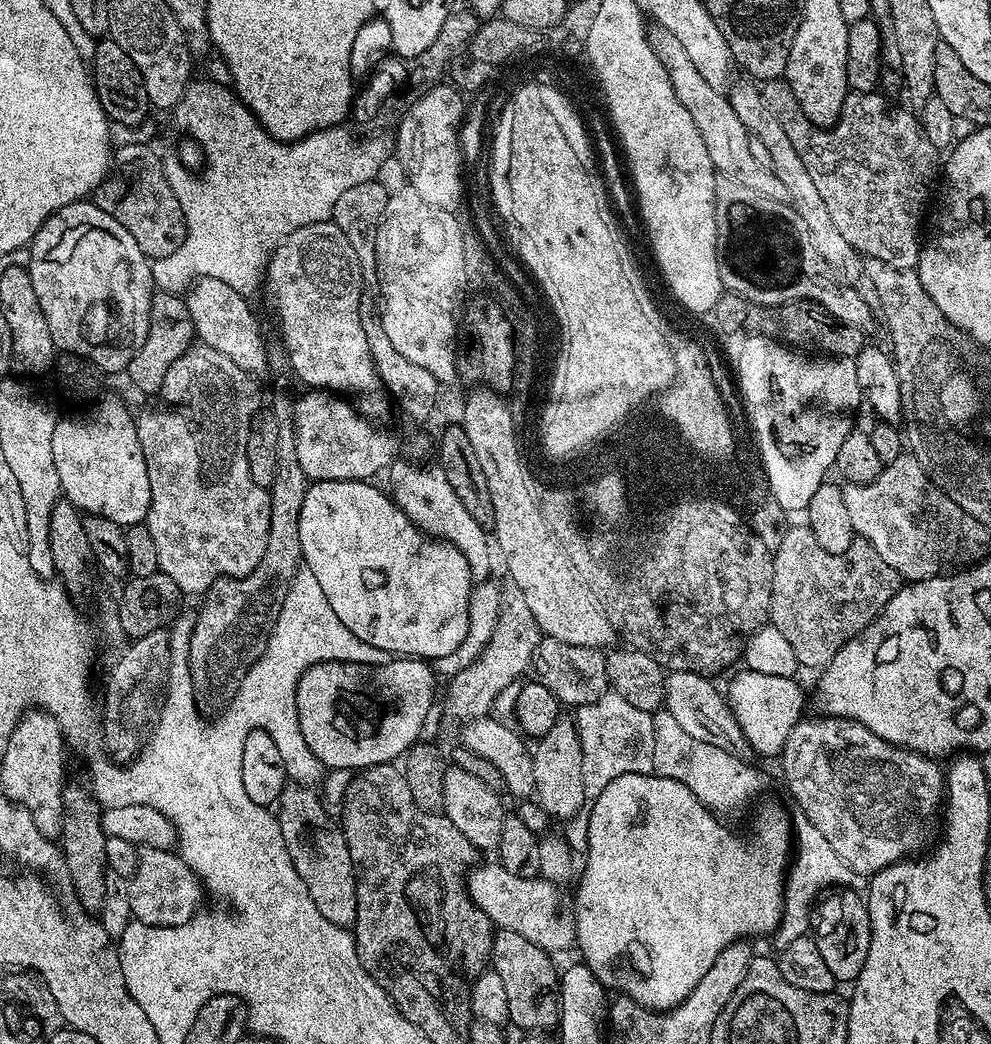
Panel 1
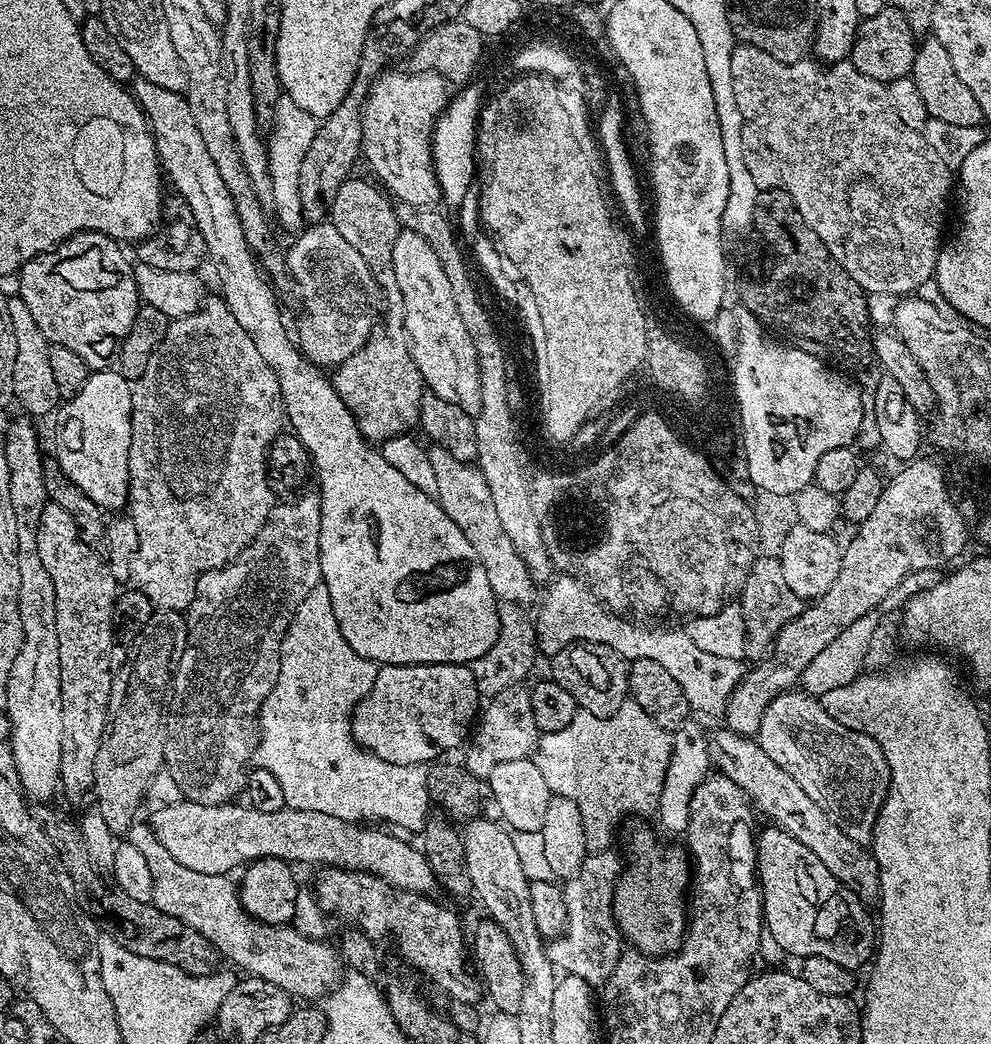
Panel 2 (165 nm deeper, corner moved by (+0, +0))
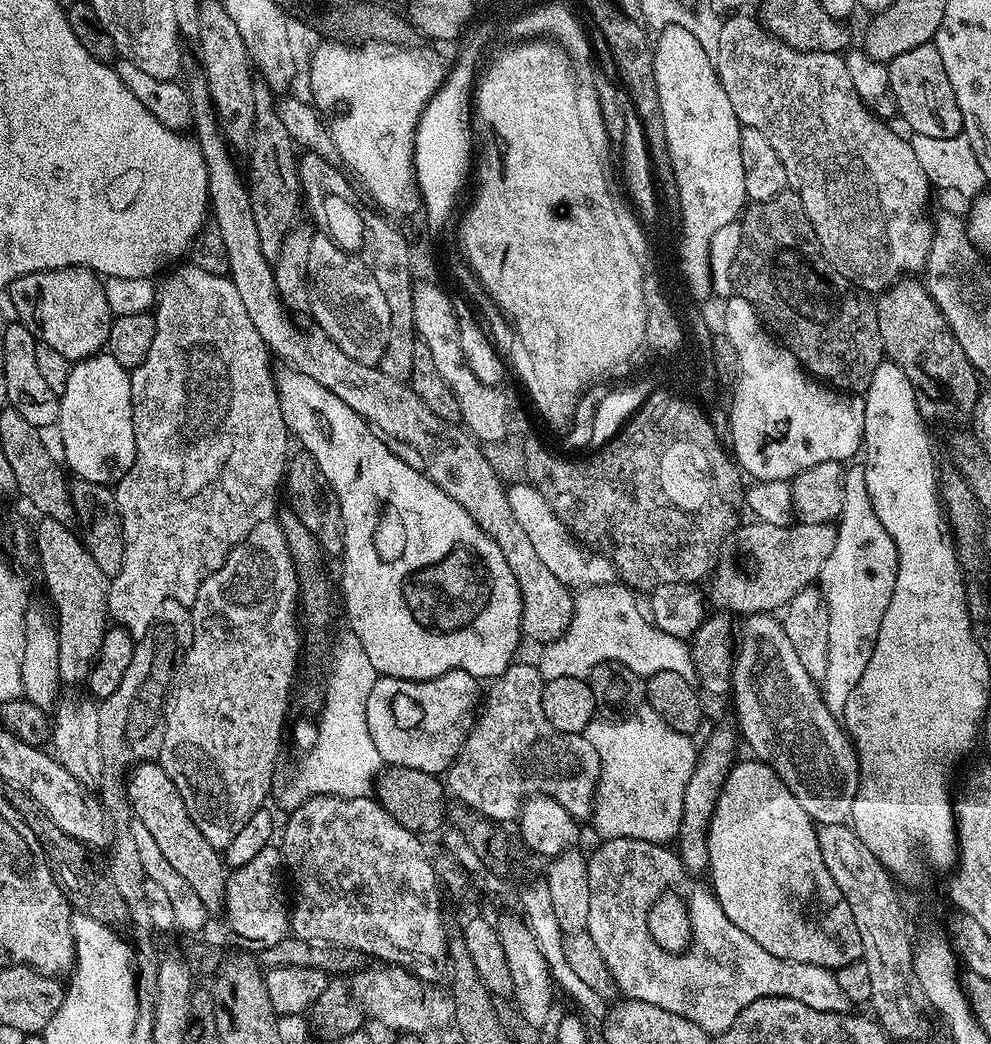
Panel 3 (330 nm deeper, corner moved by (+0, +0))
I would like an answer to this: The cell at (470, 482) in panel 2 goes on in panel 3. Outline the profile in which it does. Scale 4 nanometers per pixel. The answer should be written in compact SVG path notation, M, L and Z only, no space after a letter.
M197 78L190 84L190 95L194 139L202 150L208 171L210 216L215 228L220 231L222 239L226 242L226 252L230 254L228 273L234 286L238 286L238 294L246 306L246 314L250 314L250 322L254 322L254 330L262 334L262 342L266 342L266 346L275 357L281 356L284 359L281 361L287 367L294 368L302 374L310 374L310 378L314 378L314 382L319 382L321 386L326 386L330 394L338 394L338 398L342 398L342 402L346 402L350 410L354 410L365 422L371 424L377 433L383 434L387 439L398 439L399 442L406 443L422 456L424 475L430 477L434 486L438 486L438 490L446 490L446 494L450 494L450 498L454 498L454 502L458 502L458 506L462 506L462 510L466 510L466 514L470 514L470 518L474 518L474 522L478 522L478 526L482 526L482 530L490 534L490 538L494 538L498 550L502 550L503 556L506 557L506 566L510 566L514 578L518 578L518 590L522 594L524 607L523 635L527 639L529 636L530 639L537 640L537 645L540 646L553 644L568 629L572 621L576 605L573 593L569 585L554 578L552 571L538 558L534 546L530 546L530 538L526 538L522 526L518 526L518 518L514 518L514 510L510 510L506 484L483 456L481 445L459 423L438 418L438 414L434 414L434 410L430 410L430 406L426 406L426 402L422 402L422 398L418 398L418 394L414 394L412 387L405 381L390 378L390 374L383 372L379 366L354 362L354 358L343 352L320 327L303 328L302 325L292 321L295 319L285 308L278 292L276 278L272 273L273 261L268 260L266 254L262 254L262 245L258 242L258 222L254 222L252 194L246 183L245 173L243 171L240 173L240 168L232 157L233 149L216 123L216 112L212 108L212 99L208 97L207 81Z

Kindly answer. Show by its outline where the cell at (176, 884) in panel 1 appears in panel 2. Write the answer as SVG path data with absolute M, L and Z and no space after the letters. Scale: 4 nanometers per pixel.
M133 822L128 827L126 840L142 850L142 855L150 865L150 875L154 878L151 902L154 907L202 934L202 938L208 939L223 959L225 956L230 963L237 964L244 971L241 973L274 982L274 986L293 998L301 996L304 1002L316 1002L327 997L342 969L342 957L333 945L331 948L323 944L323 939L304 936L295 926L259 922L245 912L237 885L231 884L228 876L198 874L198 870L182 866L182 862L174 859L170 850L158 842L152 833L151 823L140 823Z

